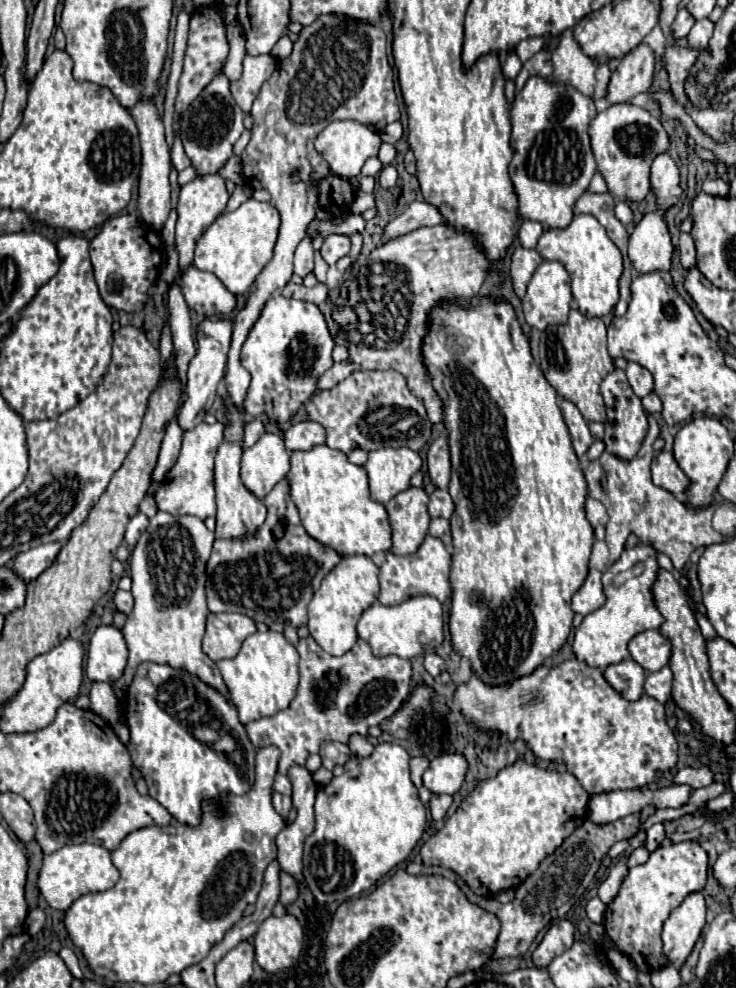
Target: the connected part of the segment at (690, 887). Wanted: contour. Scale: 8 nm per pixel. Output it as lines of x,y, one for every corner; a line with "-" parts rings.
680,842
660,846
654,850
646,864
630,868
622,882
618,896
608,904
604,914
606,934
616,948
626,954
638,970
652,972
664,966
662,958
662,924
668,914
688,898
688,894
704,890
708,880
708,854
698,842

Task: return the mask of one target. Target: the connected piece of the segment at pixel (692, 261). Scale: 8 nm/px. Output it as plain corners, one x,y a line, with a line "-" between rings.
680,234
680,262
686,270
696,266
696,246
690,234

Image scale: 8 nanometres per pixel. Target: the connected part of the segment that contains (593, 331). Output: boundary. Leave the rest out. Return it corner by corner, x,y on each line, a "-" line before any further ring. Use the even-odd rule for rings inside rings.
570,310
566,324
548,326
540,336
540,368
558,396
574,402
588,422
604,422
606,410
600,398
600,382
614,370
614,360
608,356
606,326
600,318
586,318
578,310

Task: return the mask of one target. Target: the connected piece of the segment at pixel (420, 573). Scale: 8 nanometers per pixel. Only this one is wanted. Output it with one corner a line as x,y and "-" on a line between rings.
426,536
426,540
420,544
420,548
414,554
386,554
384,564
380,566
380,602
382,604
398,604
404,598
410,596
418,596
418,594
430,594
434,598
438,598
440,602
444,602
450,596
450,582
448,582
448,574
450,574
450,562
452,562
452,554
446,550
446,546
432,536

